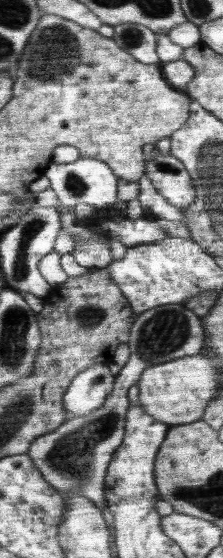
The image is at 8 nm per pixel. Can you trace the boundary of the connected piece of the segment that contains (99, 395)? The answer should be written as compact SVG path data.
M99 363L80 372L63 396L65 417L71 420L87 415L103 405L114 385L114 376L108 365Z

